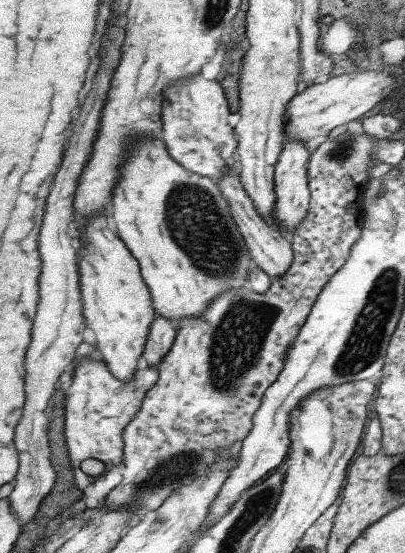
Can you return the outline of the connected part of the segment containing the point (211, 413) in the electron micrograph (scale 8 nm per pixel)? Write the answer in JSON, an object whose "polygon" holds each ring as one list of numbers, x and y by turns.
{"polygon":[[349,122,349,126,333,129,331,137,323,139,312,154,309,164,312,201,309,214,291,234,295,260,288,273,273,279,272,290,268,294,256,294,250,288,234,289,213,301,201,319,185,319,178,324,177,340,159,366,160,380,149,390,140,413,124,431,124,458,127,460,128,472,106,498,102,510,139,504,133,515,133,527,144,514,160,509,173,492,209,474,213,464,217,464,221,450,231,448,239,440,244,441,252,433,253,418,260,409,265,393,283,372,293,342,300,336,300,330,312,314,321,291,349,260,353,245,363,236,365,216,361,207,366,199,363,194,366,194,365,184,369,182,369,172,377,164,377,161,373,161,373,154,379,139,364,129,355,134,351,130,355,124,359,122]]}

